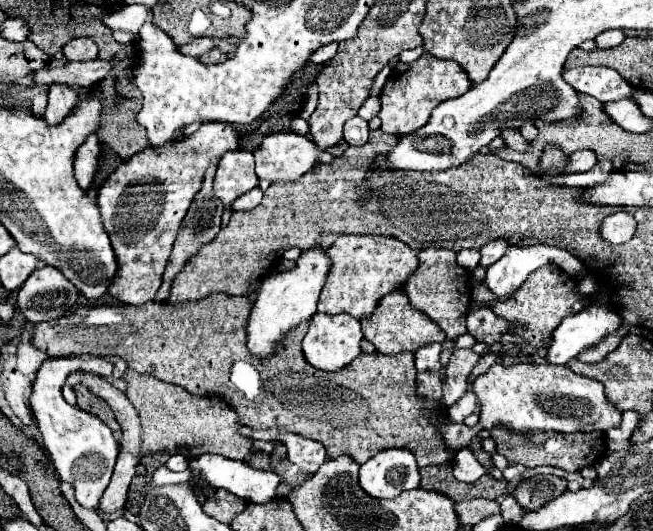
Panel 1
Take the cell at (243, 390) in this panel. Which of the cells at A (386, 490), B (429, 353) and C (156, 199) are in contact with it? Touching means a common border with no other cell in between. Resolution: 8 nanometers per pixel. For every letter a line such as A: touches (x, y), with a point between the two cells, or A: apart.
A: touches (396, 448)
B: touches (414, 362)
C: touches (135, 304)

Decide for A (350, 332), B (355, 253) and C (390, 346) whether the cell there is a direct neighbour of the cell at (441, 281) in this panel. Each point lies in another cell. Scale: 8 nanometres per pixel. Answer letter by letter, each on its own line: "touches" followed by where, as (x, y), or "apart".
A: apart
B: touches (413, 270)
C: touches (424, 313)

